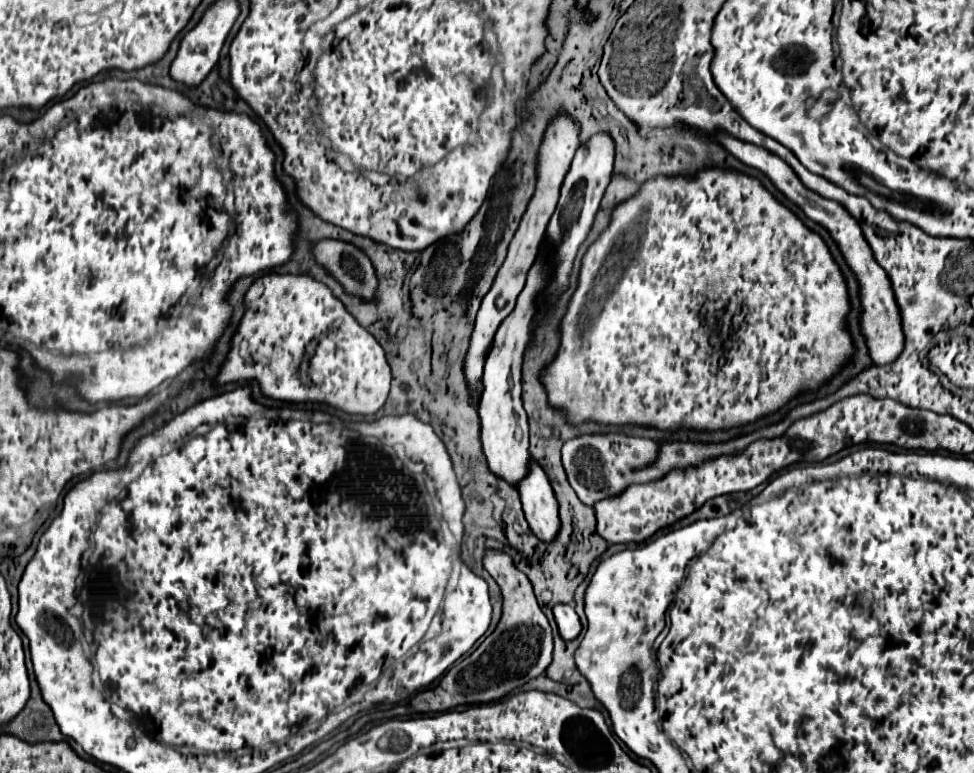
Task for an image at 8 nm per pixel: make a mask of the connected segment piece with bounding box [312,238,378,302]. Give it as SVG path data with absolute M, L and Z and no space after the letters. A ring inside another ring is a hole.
M322 238L312 246L316 262L352 296L376 302L378 278L370 258L350 242Z

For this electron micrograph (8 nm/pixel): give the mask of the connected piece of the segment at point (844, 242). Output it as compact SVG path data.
M724 134L724 148L728 152L732 152L744 164L762 170L774 182L774 186L780 192L786 194L788 200L792 200L794 204L798 204L804 210L804 214L810 220L814 220L814 222L818 222L818 224L822 224L824 228L830 230L832 238L838 242L838 246L840 246L840 250L846 258L848 266L856 272L858 282L860 282L862 308L864 308L864 314L860 318L860 326L862 326L862 334L866 336L870 356L872 356L876 366L886 366L886 364L894 362L900 356L900 352L904 350L904 332L902 332L902 326L900 326L900 310L898 310L896 298L892 294L892 282L888 282L888 274L884 274L884 268L872 258L872 248L868 246L868 242L866 242L866 238L860 230L860 224L838 202L828 200L828 198L816 194L816 192L808 190L800 182L796 172L782 158L764 150L762 146L752 146L750 142L736 142L736 138L728 138L728 134Z

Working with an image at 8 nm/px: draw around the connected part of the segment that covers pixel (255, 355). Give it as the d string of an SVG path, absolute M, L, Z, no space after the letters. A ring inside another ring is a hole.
M264 274L256 278L244 296L244 316L230 340L230 352L214 378L216 386L256 380L262 394L282 402L320 402L346 414L376 414L390 392L390 366L382 346L364 330L330 290L306 274Z

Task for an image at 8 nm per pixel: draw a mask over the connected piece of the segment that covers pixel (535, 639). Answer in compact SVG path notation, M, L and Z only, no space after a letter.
M486 550L482 566L500 586L502 618L496 630L470 656L446 670L438 686L422 690L410 700L410 708L414 712L446 712L464 704L486 704L500 700L512 690L522 688L532 678L542 676L546 666L552 662L550 624L536 602L528 578L514 566L512 558L500 550Z

